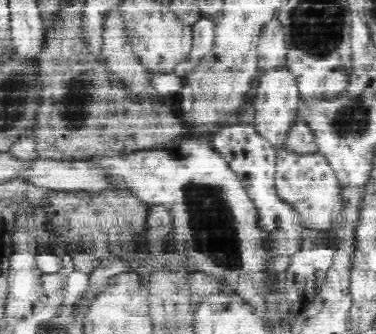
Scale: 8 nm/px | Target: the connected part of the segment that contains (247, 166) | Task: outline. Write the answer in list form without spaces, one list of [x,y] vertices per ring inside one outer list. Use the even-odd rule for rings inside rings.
[[[246,120],[246,124],[226,126],[218,136],[212,138],[210,146],[219,152],[236,172],[240,182],[246,187],[247,195],[254,201],[260,213],[261,226],[269,230],[271,238],[271,254],[275,256],[273,268],[284,270],[290,266],[290,258],[298,252],[301,246],[301,231],[304,222],[300,214],[289,202],[282,200],[275,185],[276,150],[270,146],[260,134],[254,123]]]

